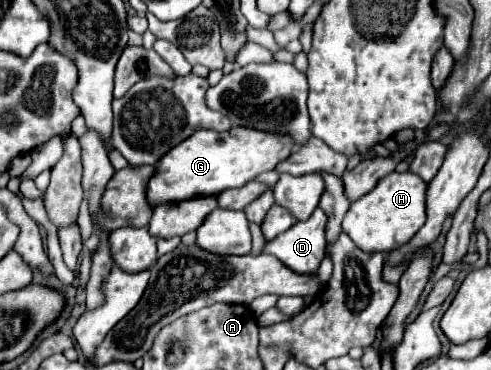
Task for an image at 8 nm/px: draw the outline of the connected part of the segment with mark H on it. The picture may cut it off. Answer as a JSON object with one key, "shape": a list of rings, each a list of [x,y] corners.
{"shape":[[[406,171],[390,173],[378,181],[376,189],[354,201],[342,221],[342,231],[366,253],[390,253],[406,245],[426,221],[426,183]]]}

